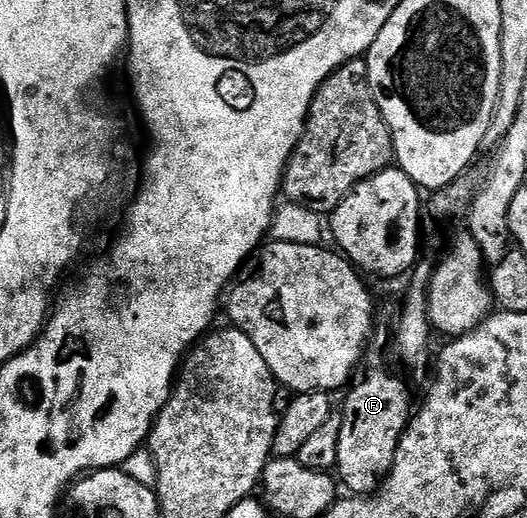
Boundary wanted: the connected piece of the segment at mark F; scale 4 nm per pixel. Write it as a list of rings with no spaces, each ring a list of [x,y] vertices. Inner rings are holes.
[[[372,369],[361,381],[353,380],[344,395],[344,410],[338,413],[342,419],[342,431],[338,434],[338,459],[334,473],[339,484],[348,488],[349,494],[371,495],[392,472],[394,455],[414,405],[408,402],[407,387],[384,369]]]

